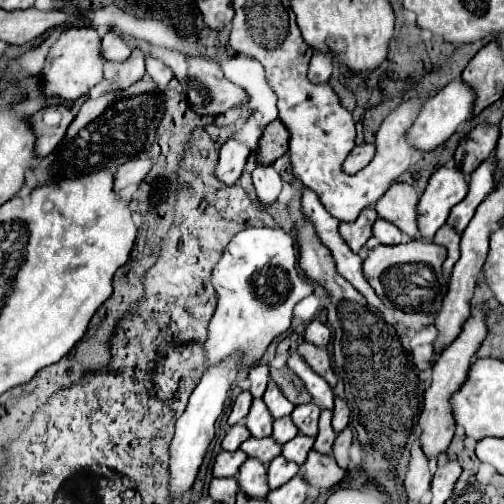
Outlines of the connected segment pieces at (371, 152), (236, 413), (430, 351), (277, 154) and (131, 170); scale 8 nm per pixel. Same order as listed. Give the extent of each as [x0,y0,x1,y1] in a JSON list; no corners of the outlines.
[[343,144,375,174],[227,390,253,424],[413,346,435,370],[255,118,289,164],[115,158,151,192]]

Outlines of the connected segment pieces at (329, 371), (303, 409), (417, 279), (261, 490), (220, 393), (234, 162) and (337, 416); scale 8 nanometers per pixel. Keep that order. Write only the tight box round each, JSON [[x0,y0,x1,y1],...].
[[297,342,337,386],[291,402,321,436],[363,218,447,312],[237,458,269,498],[169,354,241,496],[217,138,251,184],[333,398,349,432]]

